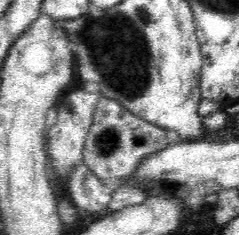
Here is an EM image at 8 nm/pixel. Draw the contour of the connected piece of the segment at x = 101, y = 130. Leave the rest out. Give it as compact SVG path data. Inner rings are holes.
M100 97L84 144L84 164L104 184L109 180L124 183L144 161L152 158L166 145L179 140L164 128L148 123L144 118L130 112L119 101Z

